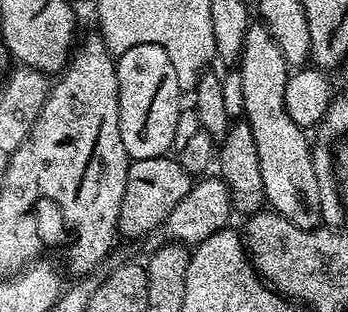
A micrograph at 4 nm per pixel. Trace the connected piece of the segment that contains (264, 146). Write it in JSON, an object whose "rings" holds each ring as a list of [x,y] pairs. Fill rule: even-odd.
{"rings":[[[251,23],[247,28],[241,63],[238,73],[244,89],[244,119],[252,127],[252,135],[256,138],[256,155],[260,155],[260,179],[264,179],[264,195],[269,208],[296,227],[319,228],[323,220],[312,141],[306,138],[307,130],[292,123],[288,115],[284,93],[291,70],[284,59],[284,51],[280,51],[276,39],[264,23]]]}

